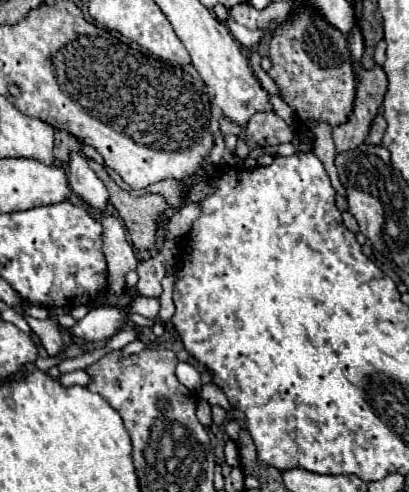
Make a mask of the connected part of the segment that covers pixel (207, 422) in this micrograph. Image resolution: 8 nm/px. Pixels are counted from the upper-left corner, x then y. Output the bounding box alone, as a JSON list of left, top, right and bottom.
[196,399,212,428]

